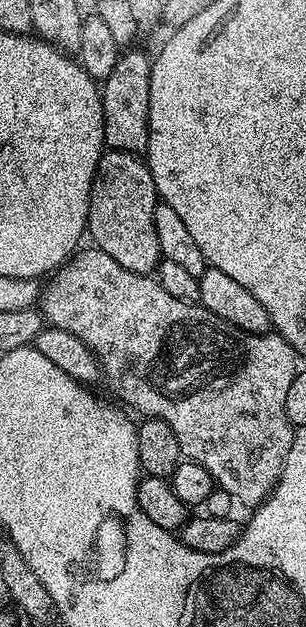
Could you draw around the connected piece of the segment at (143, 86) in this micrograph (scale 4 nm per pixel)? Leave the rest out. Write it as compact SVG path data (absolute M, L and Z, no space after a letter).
M124 49L117 60L117 68L109 77L102 79L103 140L107 150L143 156L149 144L149 80L152 59L135 49Z

